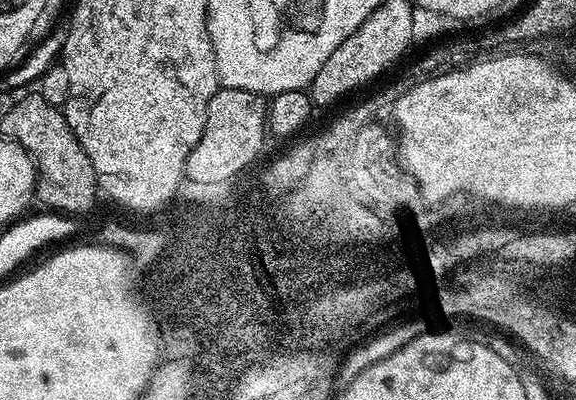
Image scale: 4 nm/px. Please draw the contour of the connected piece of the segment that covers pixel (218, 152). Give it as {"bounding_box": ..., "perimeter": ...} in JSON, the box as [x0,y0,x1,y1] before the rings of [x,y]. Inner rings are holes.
{"bounding_box":[185,89,266,184],"perimeter":[[[218,89],[215,97],[211,97],[211,105],[207,105],[207,125],[203,129],[203,137],[199,137],[199,145],[191,149],[185,162],[185,179],[190,184],[236,180],[244,167],[256,161],[265,143],[266,110],[266,96],[256,95],[247,89]]]}

